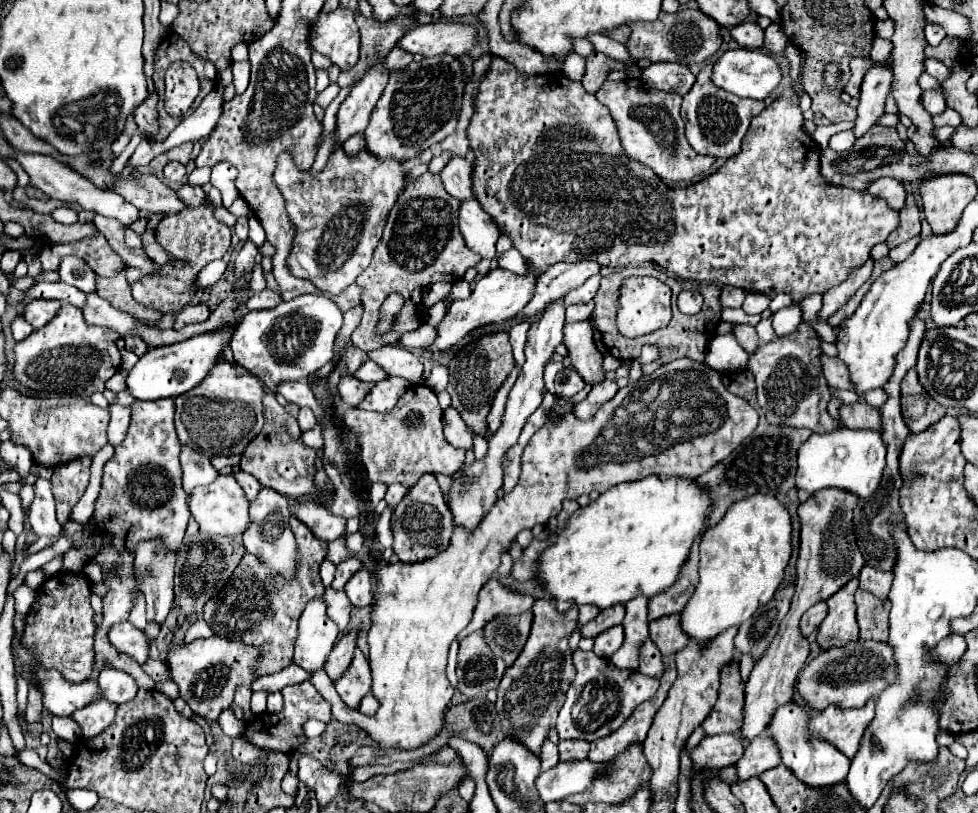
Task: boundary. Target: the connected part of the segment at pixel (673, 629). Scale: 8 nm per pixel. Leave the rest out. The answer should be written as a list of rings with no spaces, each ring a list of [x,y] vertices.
[[[679,614],[651,620],[649,632],[651,632],[651,640],[657,644],[657,648],[661,650],[663,656],[683,650],[689,642],[687,632],[683,632],[683,628],[679,628]]]

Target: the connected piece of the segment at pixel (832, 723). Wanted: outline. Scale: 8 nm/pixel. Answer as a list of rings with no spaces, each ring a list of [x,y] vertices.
[[[867,700],[867,706],[853,708],[853,710],[831,706],[825,708],[819,716],[811,716],[809,730],[815,736],[833,744],[847,758],[853,758],[865,728],[873,720],[873,712],[875,712],[873,700]]]

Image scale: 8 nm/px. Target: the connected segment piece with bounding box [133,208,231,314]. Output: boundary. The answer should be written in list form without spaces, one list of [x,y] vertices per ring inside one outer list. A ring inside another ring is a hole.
[[[193,208],[175,214],[163,214],[163,220],[155,226],[155,240],[165,248],[171,262],[161,266],[155,276],[143,276],[133,284],[133,296],[141,304],[159,312],[179,312],[197,294],[197,274],[211,260],[223,258],[231,246],[231,230],[225,224],[215,222],[213,208]]]

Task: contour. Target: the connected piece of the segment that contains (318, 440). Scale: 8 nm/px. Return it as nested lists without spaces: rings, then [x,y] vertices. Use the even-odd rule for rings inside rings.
[[[317,424],[315,428],[303,432],[303,442],[315,450],[321,450],[323,448],[323,426]]]

